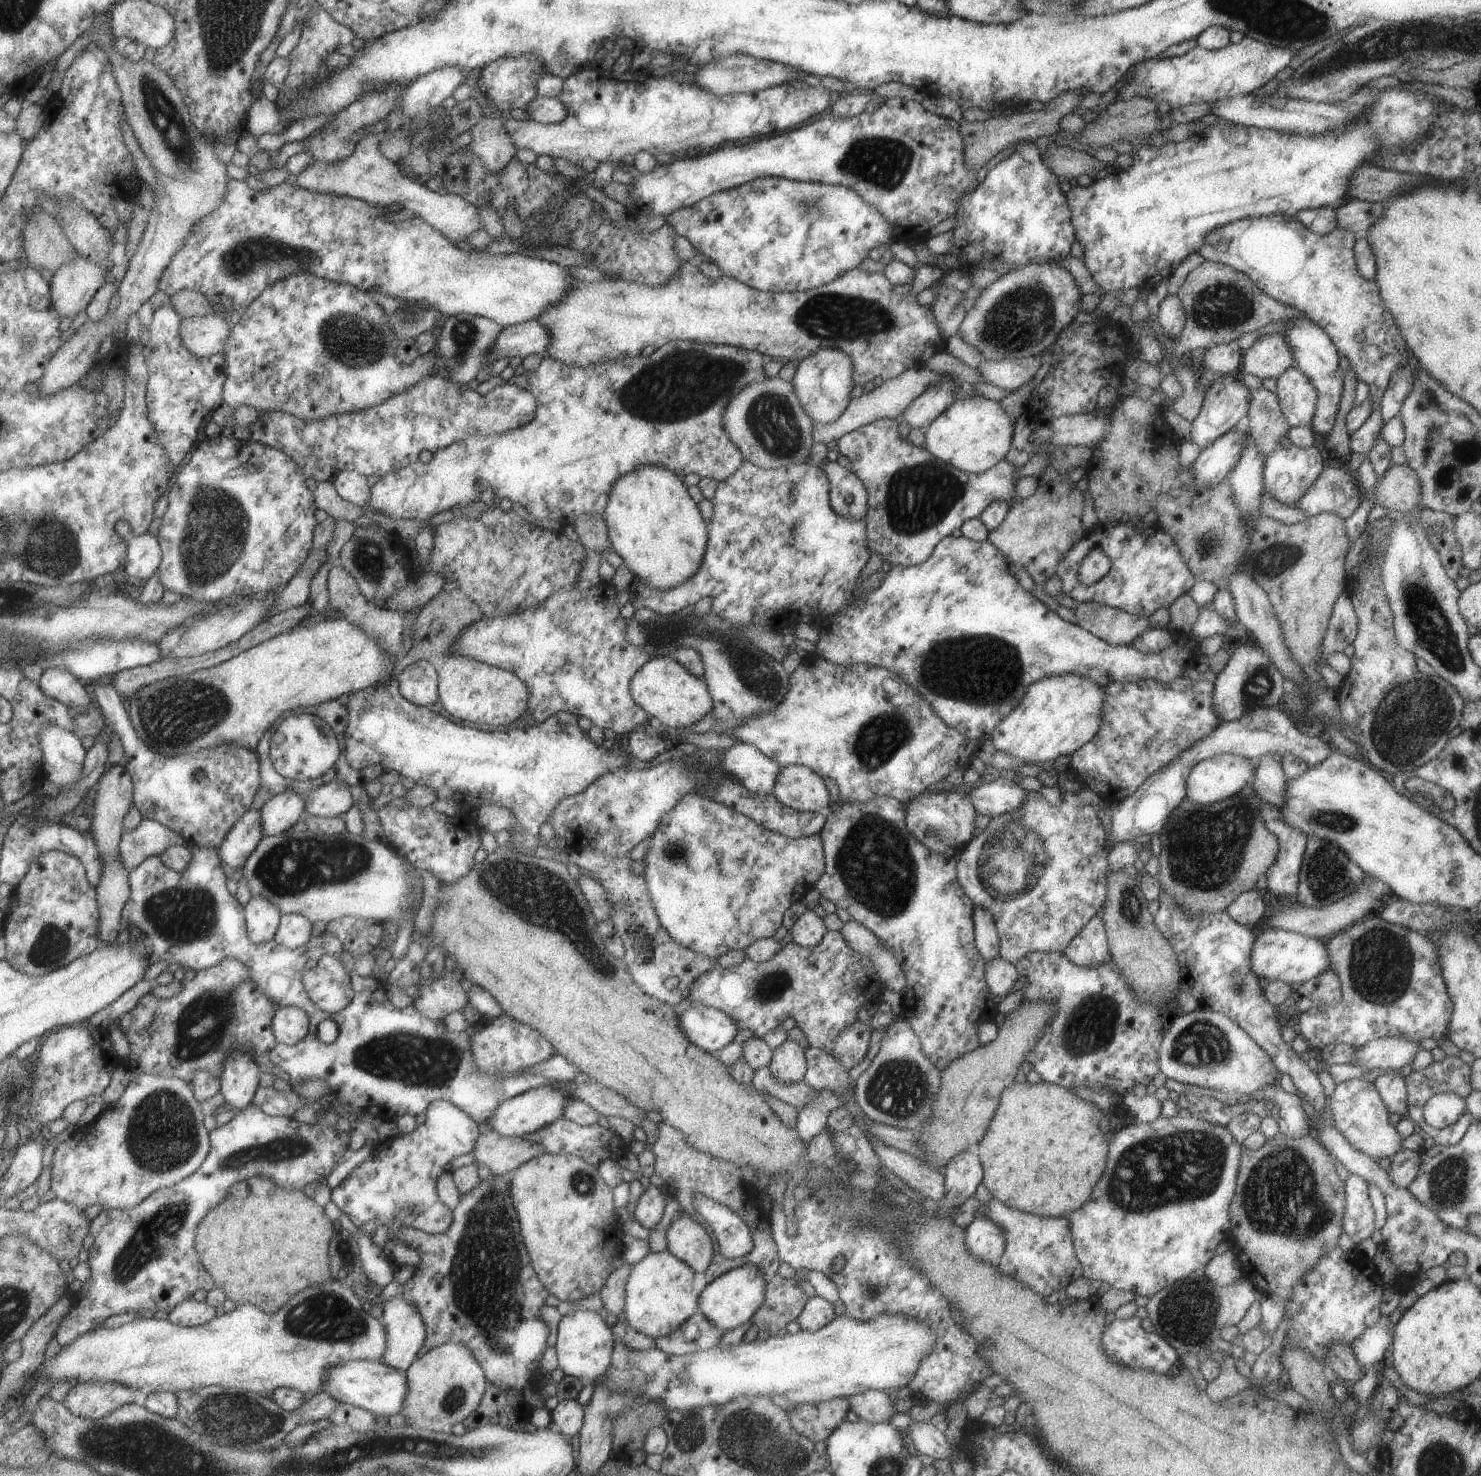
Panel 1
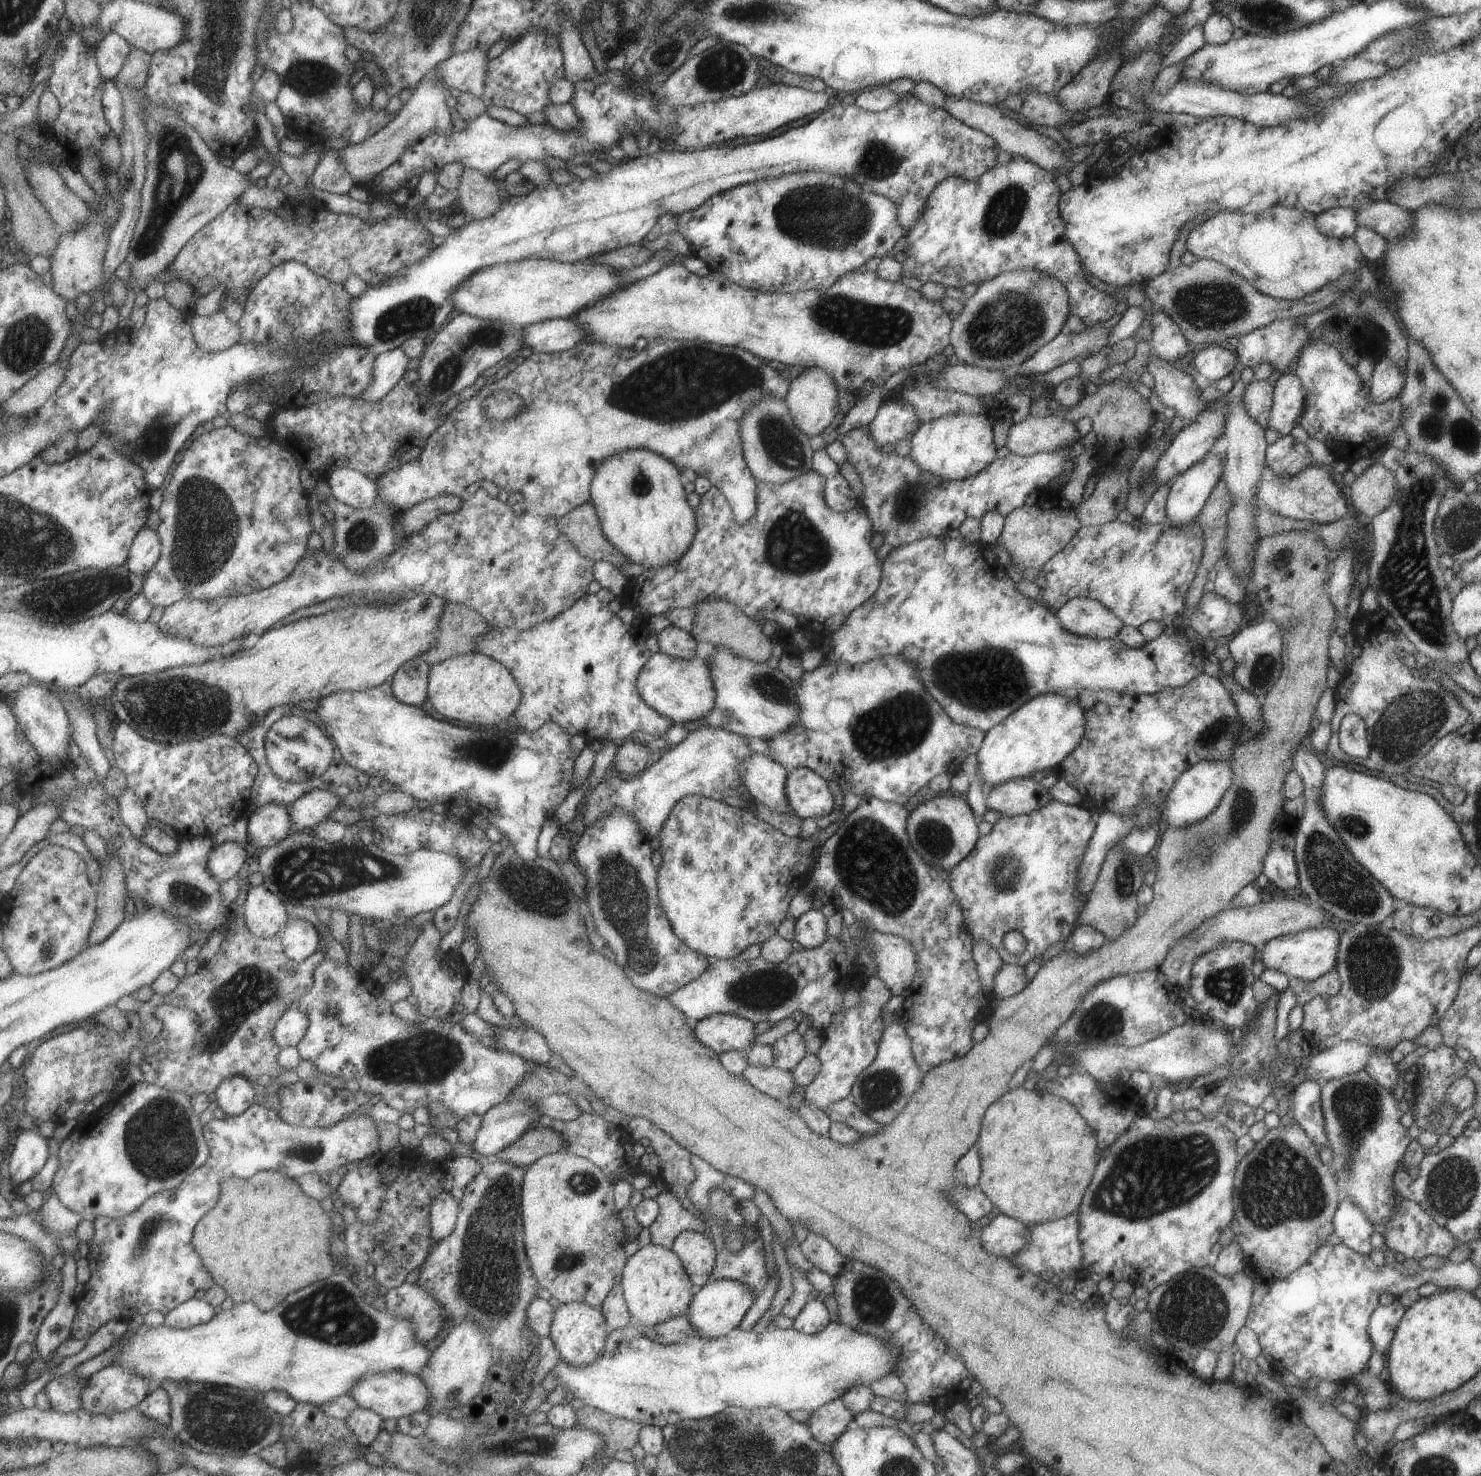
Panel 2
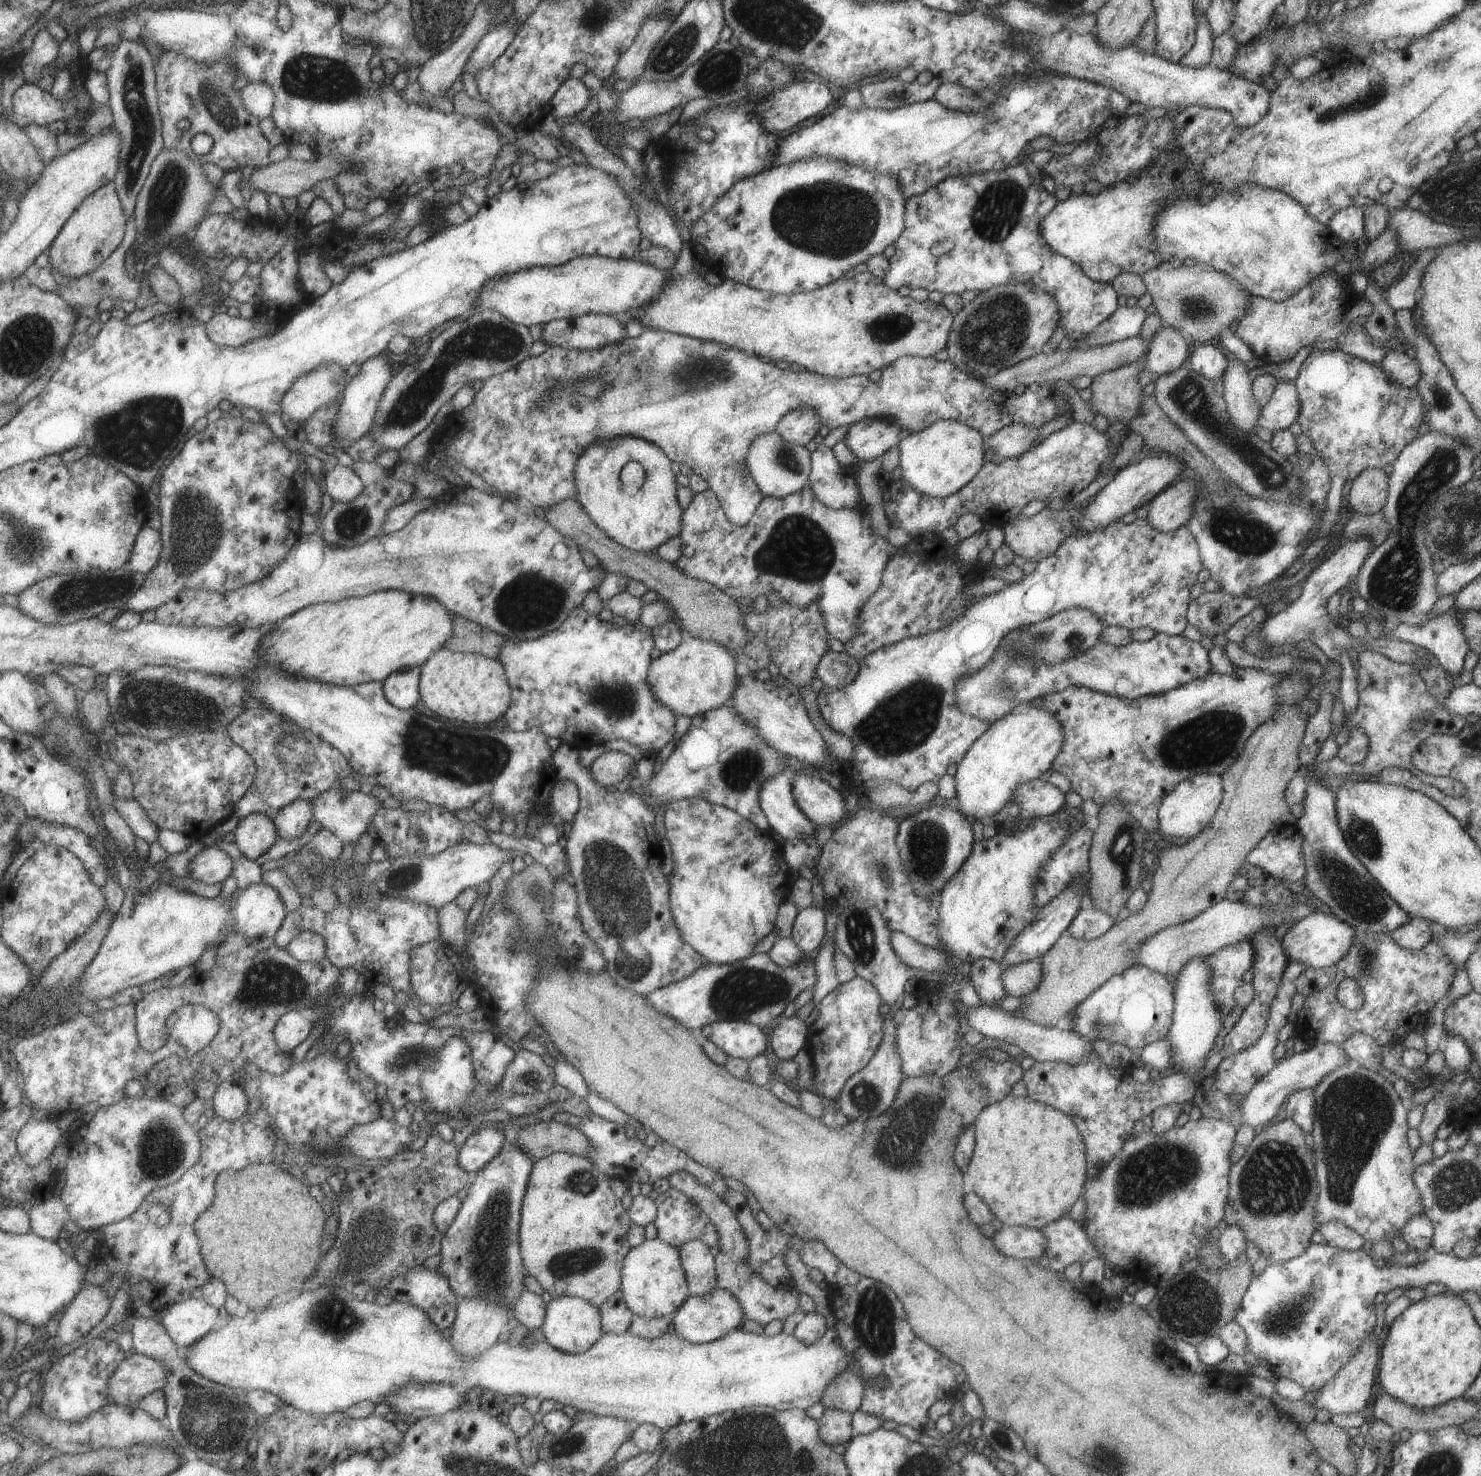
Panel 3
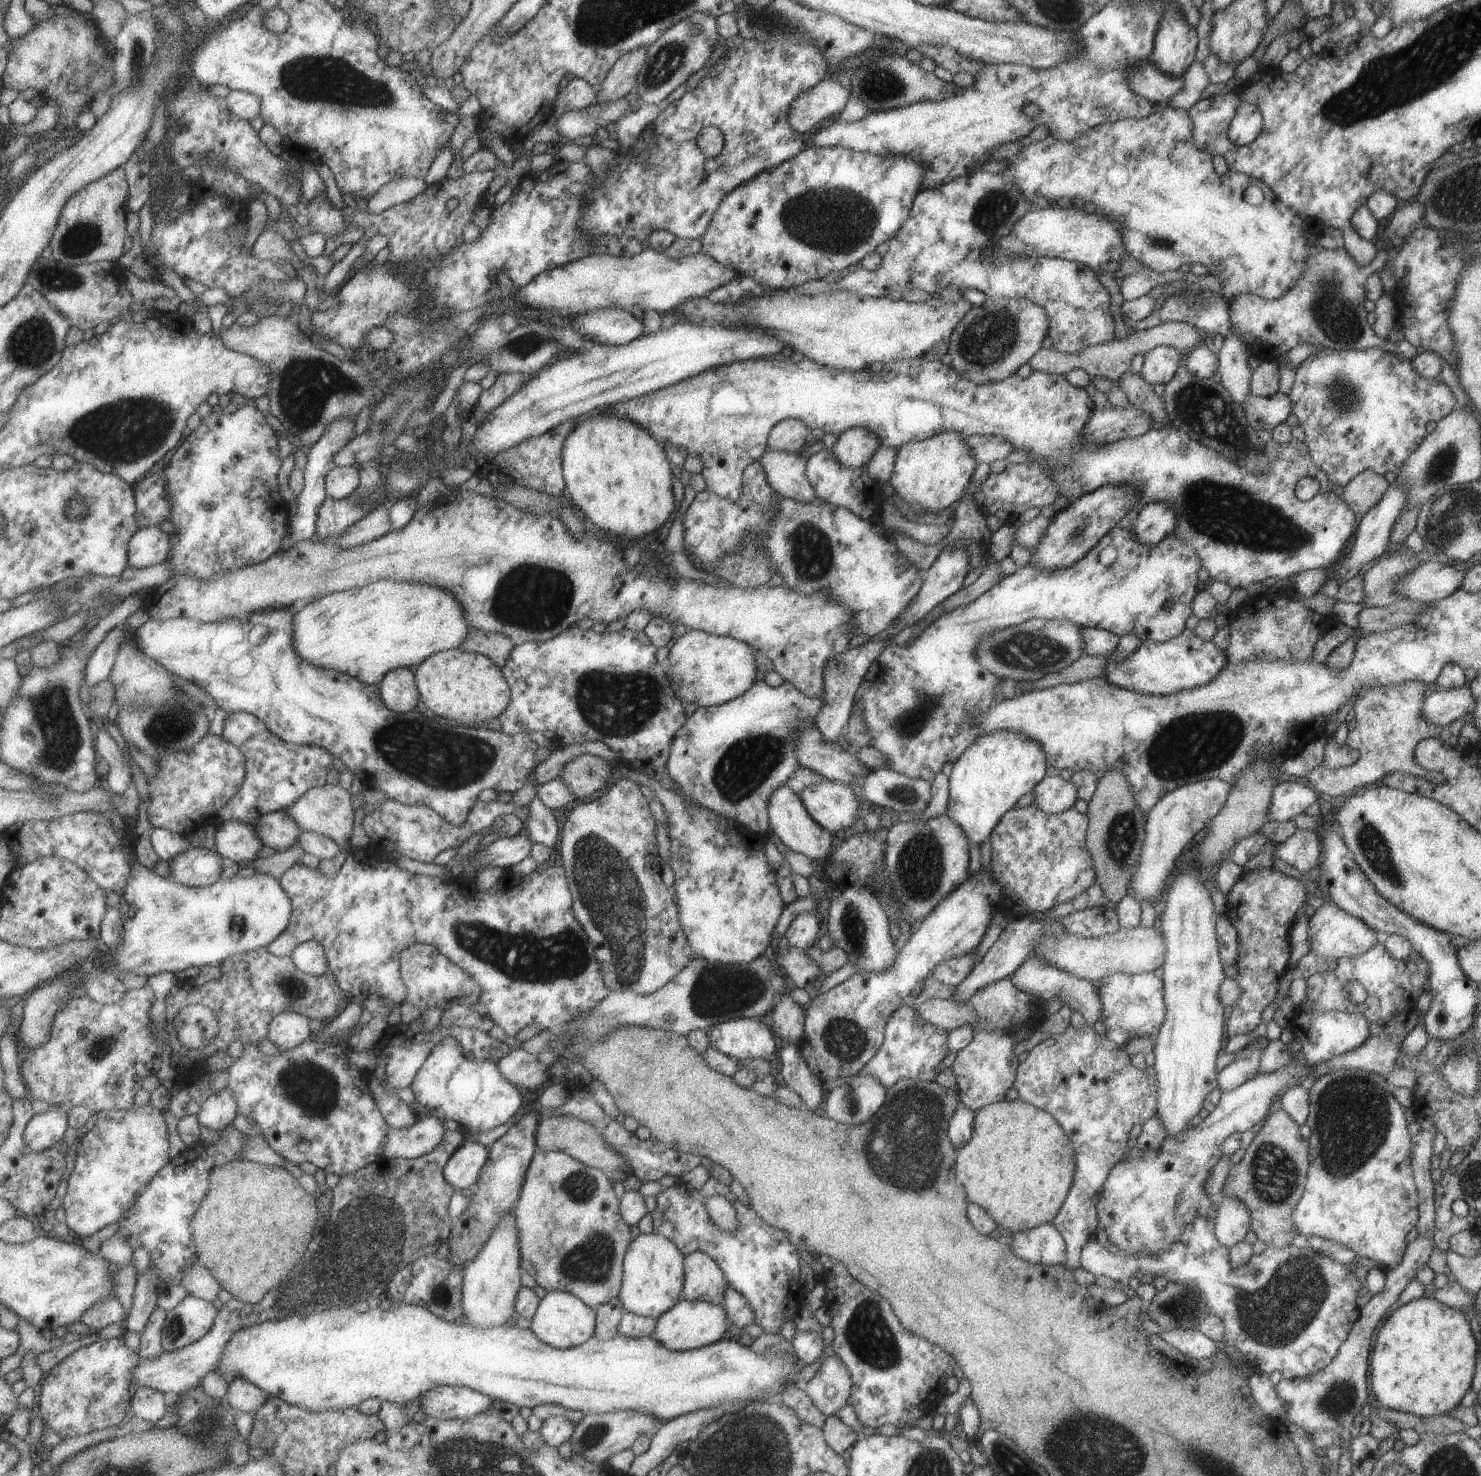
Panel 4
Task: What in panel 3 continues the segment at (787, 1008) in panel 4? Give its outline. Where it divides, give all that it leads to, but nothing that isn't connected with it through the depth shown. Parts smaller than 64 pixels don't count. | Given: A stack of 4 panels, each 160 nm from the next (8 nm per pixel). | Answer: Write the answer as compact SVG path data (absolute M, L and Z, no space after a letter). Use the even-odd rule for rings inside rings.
M797 1016L778 1020L768 1044L771 1058L793 1059L797 1052L805 1048L808 1040L807 1032L809 1030L804 1021Z

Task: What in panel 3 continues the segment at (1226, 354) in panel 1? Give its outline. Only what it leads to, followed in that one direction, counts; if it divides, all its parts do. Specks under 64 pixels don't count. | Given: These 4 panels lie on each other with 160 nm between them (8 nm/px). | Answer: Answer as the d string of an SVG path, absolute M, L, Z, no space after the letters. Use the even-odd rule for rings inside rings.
M1200 343L1189 356L1189 369L1215 383L1223 377L1227 360L1216 343Z

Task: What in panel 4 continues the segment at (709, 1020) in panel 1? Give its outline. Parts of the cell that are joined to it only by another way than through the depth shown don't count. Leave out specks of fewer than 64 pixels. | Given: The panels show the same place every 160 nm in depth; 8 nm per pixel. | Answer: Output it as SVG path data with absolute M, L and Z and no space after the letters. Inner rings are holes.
M735 1018L715 1024L704 1032L710 1047L735 1061L759 1059L776 1063L775 1035L758 1019Z

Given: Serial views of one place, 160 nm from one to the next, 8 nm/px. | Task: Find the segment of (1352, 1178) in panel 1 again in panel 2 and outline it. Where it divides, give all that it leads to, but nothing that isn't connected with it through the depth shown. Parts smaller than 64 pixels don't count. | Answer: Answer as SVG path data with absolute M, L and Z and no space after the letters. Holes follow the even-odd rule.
M1345 1196L1340 1198L1332 1219L1332 1228L1335 1236L1341 1243L1358 1254L1370 1254L1370 1236L1374 1232L1373 1226L1365 1220L1363 1212L1355 1208Z

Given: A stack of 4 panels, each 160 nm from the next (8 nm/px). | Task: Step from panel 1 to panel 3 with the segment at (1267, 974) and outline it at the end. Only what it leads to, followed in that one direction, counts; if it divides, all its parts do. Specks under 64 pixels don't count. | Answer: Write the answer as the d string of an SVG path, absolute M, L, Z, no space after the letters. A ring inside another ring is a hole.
M1321 907L1316 912L1311 912L1302 920L1294 923L1291 928L1285 932L1285 936L1280 939L1283 954L1288 962L1299 962L1305 968L1324 968L1334 966L1345 954L1347 950L1355 944L1355 934L1357 931L1338 920L1330 912L1323 910Z

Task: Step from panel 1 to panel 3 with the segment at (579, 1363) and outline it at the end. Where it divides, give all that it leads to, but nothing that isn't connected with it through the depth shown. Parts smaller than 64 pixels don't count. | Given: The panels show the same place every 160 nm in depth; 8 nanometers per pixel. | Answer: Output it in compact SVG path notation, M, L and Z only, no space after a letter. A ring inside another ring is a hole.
M561 1296L545 1304L545 1316L540 1332L552 1348L566 1354L580 1354L602 1336L600 1313L597 1307L578 1297Z

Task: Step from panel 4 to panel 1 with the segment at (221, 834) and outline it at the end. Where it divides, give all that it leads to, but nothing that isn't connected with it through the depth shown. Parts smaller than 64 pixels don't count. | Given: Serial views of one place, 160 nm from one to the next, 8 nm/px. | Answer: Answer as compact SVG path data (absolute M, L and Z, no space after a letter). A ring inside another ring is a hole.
M295 789L271 796L261 808L266 836L285 834L307 812L306 798Z

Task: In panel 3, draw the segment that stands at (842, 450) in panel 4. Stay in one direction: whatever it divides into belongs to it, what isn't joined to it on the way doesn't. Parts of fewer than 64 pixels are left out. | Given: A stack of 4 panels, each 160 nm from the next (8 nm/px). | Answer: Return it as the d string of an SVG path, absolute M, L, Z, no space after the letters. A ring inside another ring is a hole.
M861 420L851 425L843 442L855 458L855 462L871 461L897 445L904 431L889 420Z

